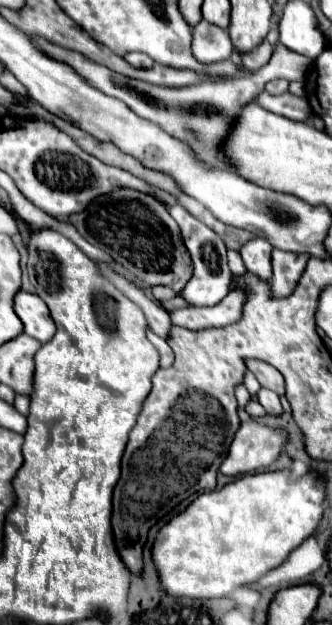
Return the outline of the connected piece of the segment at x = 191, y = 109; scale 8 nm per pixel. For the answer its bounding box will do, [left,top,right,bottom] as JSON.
[30,35,312,167]

